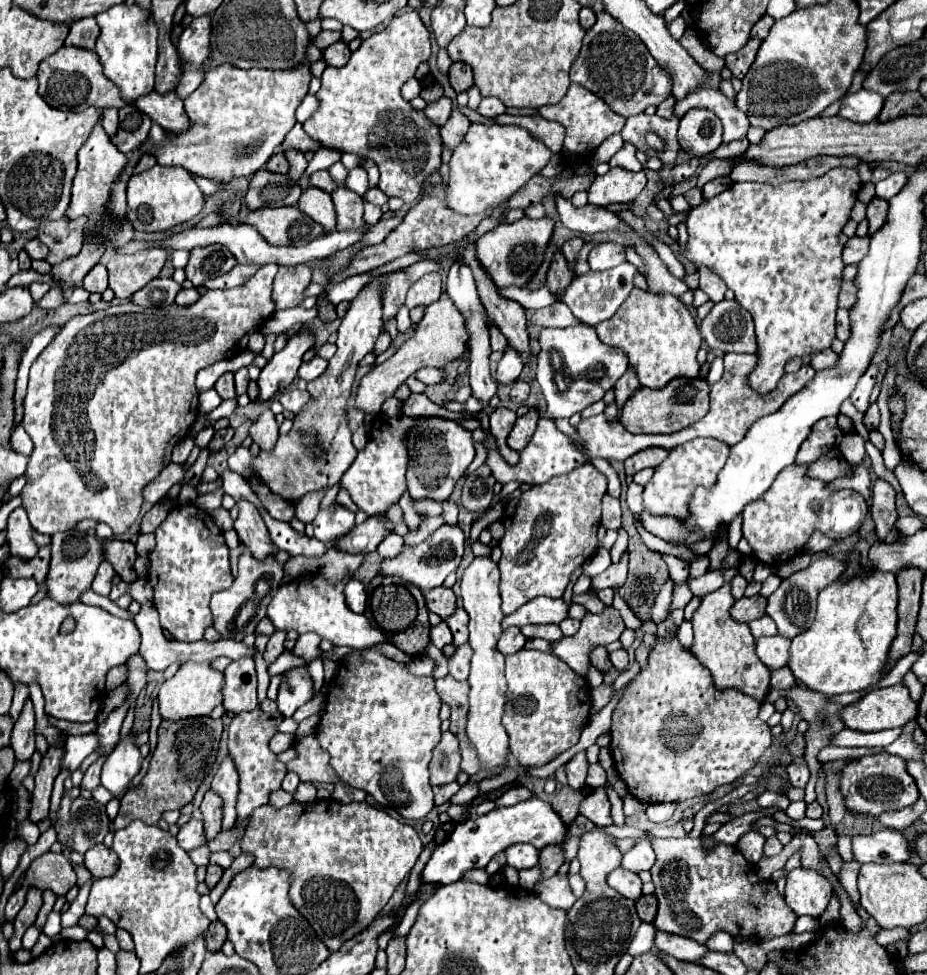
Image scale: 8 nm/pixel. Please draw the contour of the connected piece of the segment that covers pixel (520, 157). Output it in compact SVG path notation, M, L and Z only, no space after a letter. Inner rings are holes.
M472 123L462 143L452 151L446 207L458 215L488 215L498 223L508 215L506 201L518 193L550 161L550 149L528 129L498 123Z

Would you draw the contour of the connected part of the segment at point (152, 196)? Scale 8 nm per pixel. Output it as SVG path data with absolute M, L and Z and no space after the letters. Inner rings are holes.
M154 165L148 171L132 175L128 181L128 213L126 219L136 231L166 231L182 221L192 219L200 213L204 203L202 191L194 183L192 175L184 167Z

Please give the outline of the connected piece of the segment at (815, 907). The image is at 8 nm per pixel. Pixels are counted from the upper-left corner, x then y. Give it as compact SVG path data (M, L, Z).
M792 869L786 875L784 901L796 915L820 917L832 895L832 885L816 871Z

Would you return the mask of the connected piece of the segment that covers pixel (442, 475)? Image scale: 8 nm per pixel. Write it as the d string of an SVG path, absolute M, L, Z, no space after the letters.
M416 417L412 431L408 431L408 439L404 439L404 443L408 447L406 481L412 499L430 497L436 501L446 501L456 481L464 475L466 467L476 455L472 431L464 429L458 421L444 417Z

